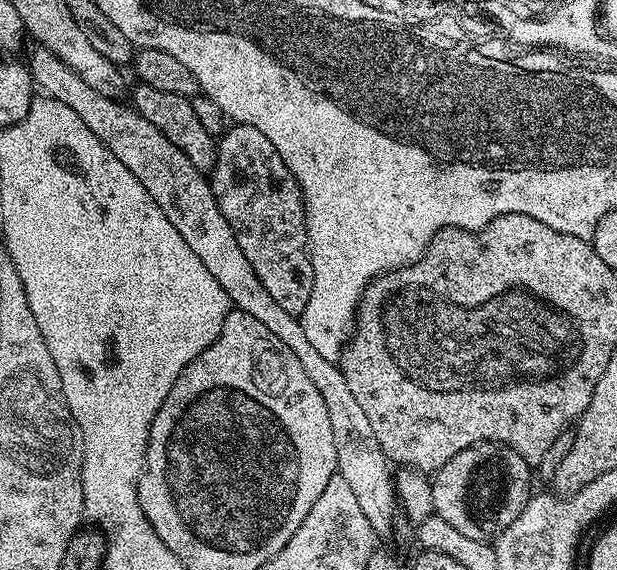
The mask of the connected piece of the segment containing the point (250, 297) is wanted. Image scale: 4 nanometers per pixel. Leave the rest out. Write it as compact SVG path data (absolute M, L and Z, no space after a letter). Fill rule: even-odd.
M38 44L32 49L34 50L30 54L28 67L32 74L33 83L39 89L40 87L43 89L41 90L43 95L52 99L57 105L69 107L74 111L82 122L90 128L90 132L102 140L103 146L110 150L122 164L125 164L130 172L134 173L134 178L142 184L146 192L150 193L151 198L165 213L170 224L181 233L182 240L190 247L190 252L194 252L194 256L198 256L198 260L202 260L202 264L206 264L210 276L214 276L214 280L218 280L218 284L222 284L222 292L226 292L229 303L235 309L254 316L254 320L258 320L266 328L270 328L270 332L274 332L274 336L278 336L278 340L282 340L282 344L286 344L286 348L290 348L290 352L294 352L294 356L298 356L302 369L306 371L306 376L310 376L314 388L318 388L318 392L322 392L322 401L326 403L326 412L330 415L330 428L334 432L336 474L342 480L346 480L346 485L354 492L354 497L358 499L358 505L362 507L362 513L366 515L366 520L370 520L372 531L378 536L390 533L392 525L396 522L395 514L398 514L394 470L388 461L386 452L382 452L382 444L378 444L378 436L374 436L374 427L370 425L370 419L362 413L362 408L354 401L354 396L346 384L346 376L342 376L339 365L323 359L318 351L310 345L310 339L307 338L306 332L302 332L299 317L286 312L286 308L282 308L282 304L278 304L278 300L274 300L274 296L270 296L270 292L266 292L262 280L258 280L254 268L250 268L250 260L246 260L246 252L242 252L242 248L238 248L237 237L234 236L234 230L230 228L230 224L227 223L225 216L217 206L211 181L207 175L195 168L194 164L187 159L186 154L166 139L166 136L162 135L162 132L154 124L151 124L150 120L146 120L138 113L135 107L127 103L122 104L121 99L102 96L100 92L86 84L67 64L58 60L46 47Z

